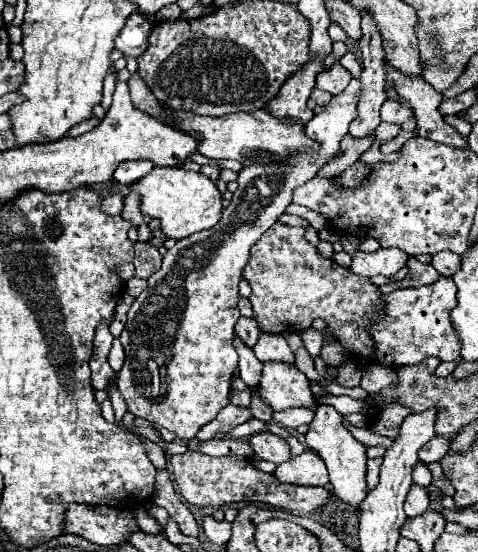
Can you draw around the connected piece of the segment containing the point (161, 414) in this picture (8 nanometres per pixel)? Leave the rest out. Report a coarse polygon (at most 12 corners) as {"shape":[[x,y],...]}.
{"shape":[[357,117],[249,165],[215,229],[179,239],[129,309],[117,387],[193,439],[227,405],[241,271]]}

